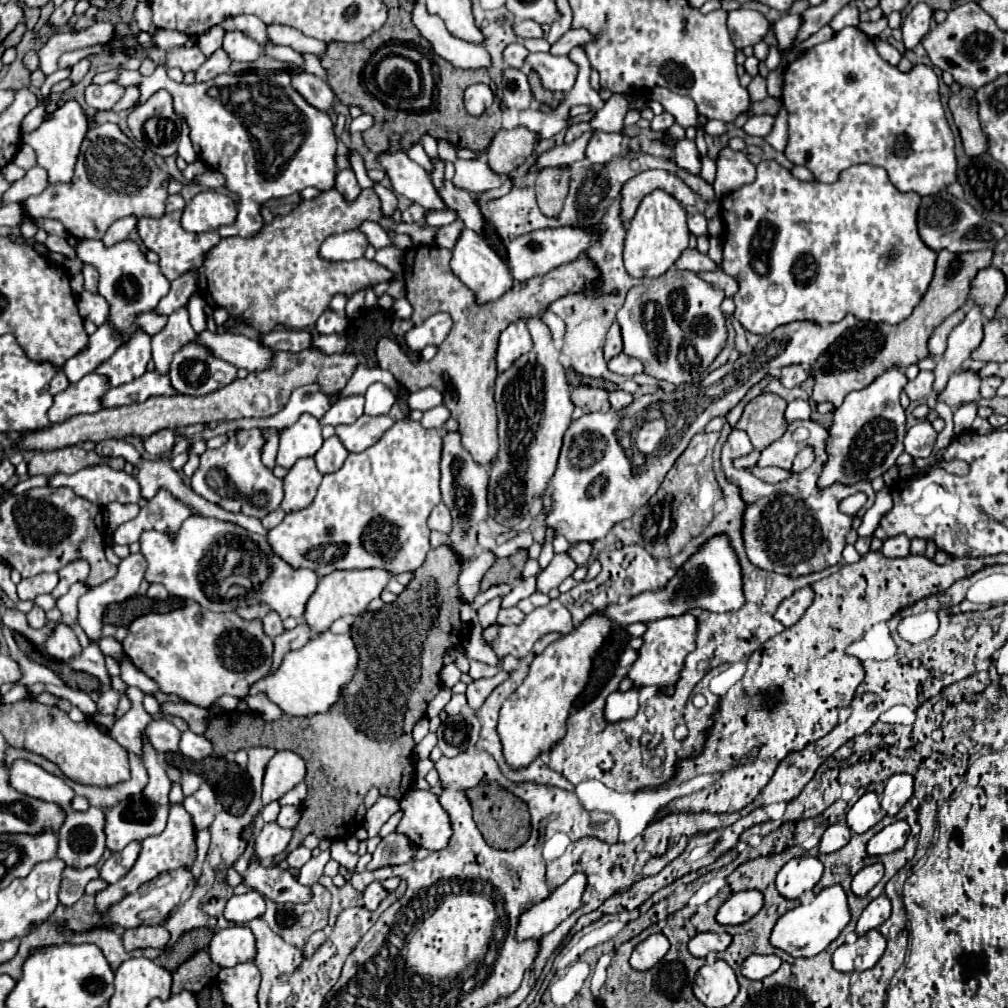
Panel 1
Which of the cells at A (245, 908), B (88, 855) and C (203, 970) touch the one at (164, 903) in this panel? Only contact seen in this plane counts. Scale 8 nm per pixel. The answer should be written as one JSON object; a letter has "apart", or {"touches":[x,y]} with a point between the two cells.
{"A":"apart","B":"apart","C":"apart"}

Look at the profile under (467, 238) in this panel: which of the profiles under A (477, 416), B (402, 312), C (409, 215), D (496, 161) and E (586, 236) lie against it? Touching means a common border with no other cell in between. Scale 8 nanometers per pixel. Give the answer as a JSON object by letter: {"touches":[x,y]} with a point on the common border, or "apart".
{"A":{"touches":[470,288]},"B":"apart","C":"apart","D":"apart","E":{"touches":[508,269]}}

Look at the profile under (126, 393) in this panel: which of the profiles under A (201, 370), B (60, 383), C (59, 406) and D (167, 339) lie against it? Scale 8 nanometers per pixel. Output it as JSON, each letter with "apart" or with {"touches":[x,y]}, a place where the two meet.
{"A":{"touches":[171,384]},"B":"apart","C":{"touches":[101,397]},"D":{"touches":[160,372]}}

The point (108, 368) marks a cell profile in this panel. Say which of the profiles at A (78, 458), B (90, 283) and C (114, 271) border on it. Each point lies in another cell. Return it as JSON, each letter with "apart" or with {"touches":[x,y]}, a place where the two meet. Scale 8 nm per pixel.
{"A":"apart","B":"apart","C":{"touches":[131,334]}}

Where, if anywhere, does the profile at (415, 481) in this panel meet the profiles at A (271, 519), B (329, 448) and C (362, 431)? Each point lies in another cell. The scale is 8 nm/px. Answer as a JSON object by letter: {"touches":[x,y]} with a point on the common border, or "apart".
{"A":{"touches":[277,524]},"B":{"touches":[340,468]},"C":{"touches":[374,442]}}

